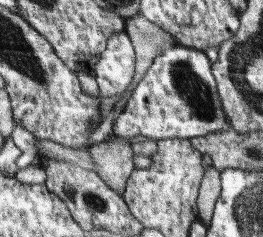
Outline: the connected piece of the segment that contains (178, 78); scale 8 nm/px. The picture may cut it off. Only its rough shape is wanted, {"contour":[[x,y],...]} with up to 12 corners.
{"contour":[[203,50],[154,60],[108,133],[191,139],[229,125]]}

